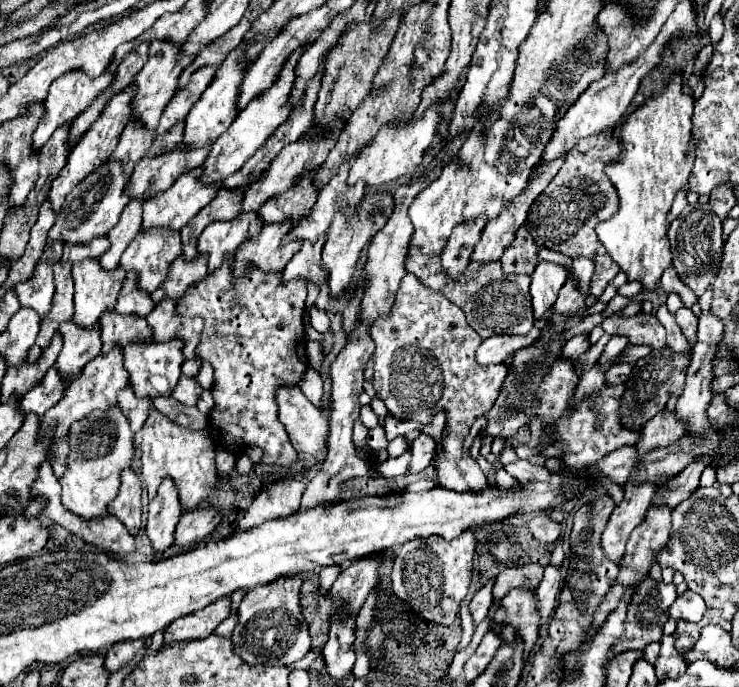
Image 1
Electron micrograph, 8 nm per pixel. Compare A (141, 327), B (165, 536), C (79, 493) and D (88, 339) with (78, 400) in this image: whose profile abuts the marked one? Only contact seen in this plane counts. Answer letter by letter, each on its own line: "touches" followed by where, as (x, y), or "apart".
A: touches (109, 351)
B: apart
C: touches (87, 416)
D: touches (83, 368)

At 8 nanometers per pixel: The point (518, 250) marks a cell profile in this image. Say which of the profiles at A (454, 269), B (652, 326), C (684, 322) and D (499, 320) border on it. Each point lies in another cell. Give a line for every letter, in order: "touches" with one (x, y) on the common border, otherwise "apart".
A: apart
B: apart
C: apart
D: touches (511, 273)

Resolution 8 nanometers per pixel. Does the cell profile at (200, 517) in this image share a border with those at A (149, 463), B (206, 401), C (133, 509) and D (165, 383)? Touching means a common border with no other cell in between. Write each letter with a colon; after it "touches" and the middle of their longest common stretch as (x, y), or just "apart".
A: touches (194, 508)
B: apart
C: apart
D: apart

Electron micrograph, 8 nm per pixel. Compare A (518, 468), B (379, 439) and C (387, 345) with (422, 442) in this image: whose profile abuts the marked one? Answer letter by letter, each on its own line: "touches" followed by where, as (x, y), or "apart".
A: apart
B: apart
C: touches (434, 453)

